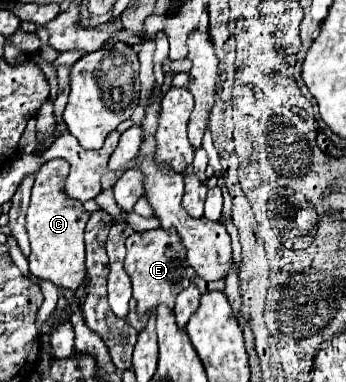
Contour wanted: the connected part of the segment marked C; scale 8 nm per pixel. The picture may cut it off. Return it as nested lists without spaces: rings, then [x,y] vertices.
[[[50,160],[36,172],[36,182],[32,188],[32,200],[26,214],[26,230],[30,236],[32,252],[28,256],[30,272],[40,280],[50,280],[58,288],[76,292],[86,280],[86,258],[84,258],[84,226],[90,214],[84,210],[82,202],[70,200],[64,192],[64,182],[70,172],[66,160]]]

